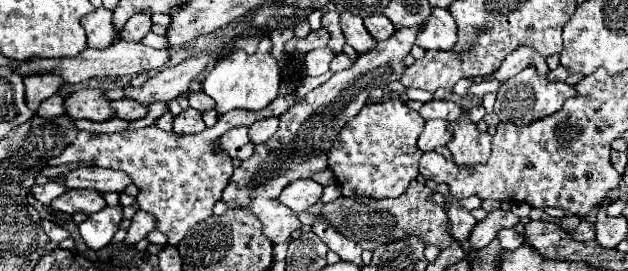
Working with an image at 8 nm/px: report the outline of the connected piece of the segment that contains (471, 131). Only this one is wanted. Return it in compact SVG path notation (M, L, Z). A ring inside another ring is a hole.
M463 110L461 120L449 124L451 140L447 148L459 166L483 164L491 156L491 136L489 132L477 130L477 124L469 118L469 110Z

